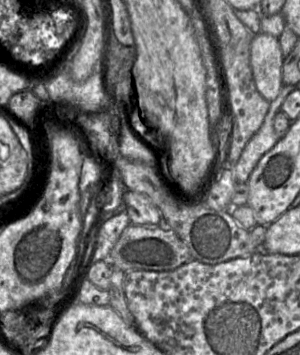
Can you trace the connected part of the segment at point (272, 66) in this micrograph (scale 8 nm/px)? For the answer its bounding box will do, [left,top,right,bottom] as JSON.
[251,33,284,102]

